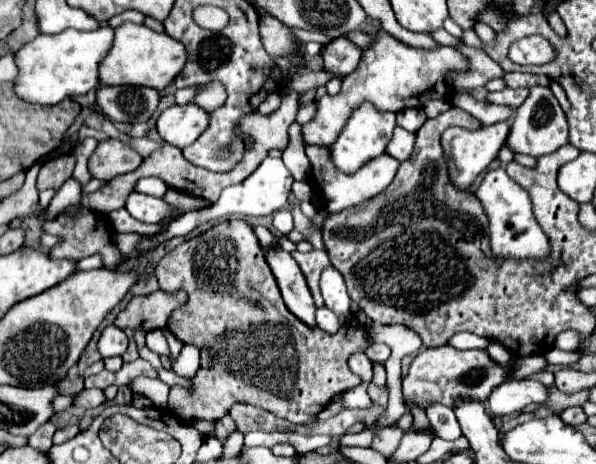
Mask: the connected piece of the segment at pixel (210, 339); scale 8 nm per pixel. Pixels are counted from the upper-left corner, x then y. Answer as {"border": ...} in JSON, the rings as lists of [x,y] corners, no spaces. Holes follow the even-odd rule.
{"border":[[[232,219],[216,225],[214,229],[178,245],[156,265],[156,277],[160,289],[166,293],[186,291],[188,301],[172,311],[168,319],[168,329],[186,345],[210,347],[212,369],[200,369],[192,379],[194,389],[186,391],[182,387],[172,387],[168,397],[168,407],[182,421],[188,419],[208,419],[216,421],[224,417],[234,403],[248,403],[264,411],[274,413],[294,425],[316,423],[320,411],[334,395],[346,393],[362,383],[348,367],[348,357],[354,351],[364,351],[370,345],[370,337],[360,327],[342,327],[338,333],[330,335],[322,329],[310,329],[298,321],[284,305],[282,295],[270,267],[266,265],[264,251],[246,221]],[[210,283],[220,283],[218,291],[210,289]]]}

